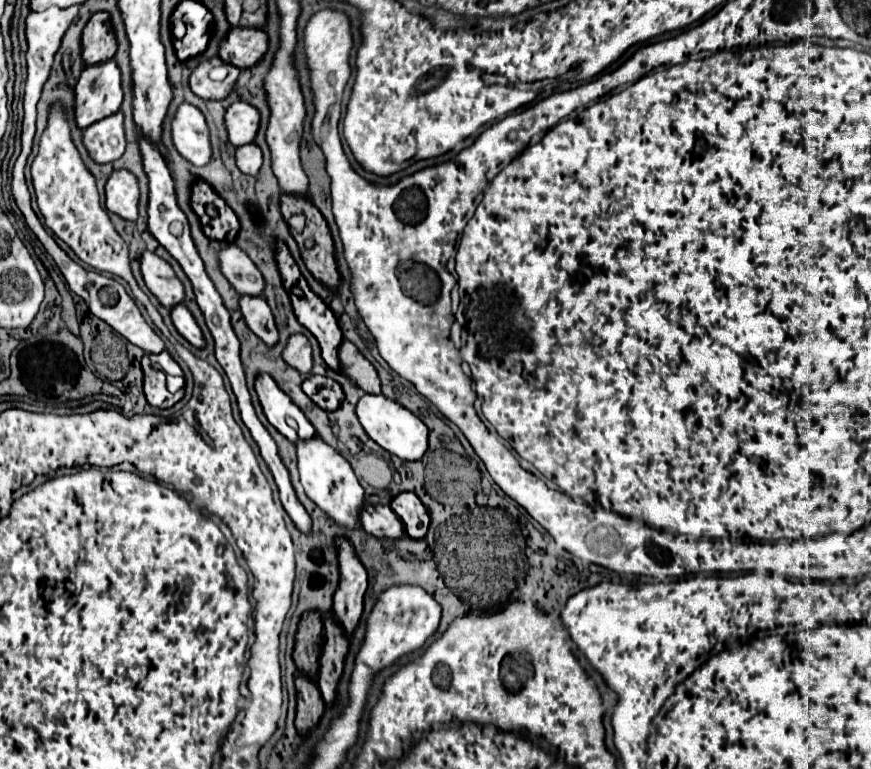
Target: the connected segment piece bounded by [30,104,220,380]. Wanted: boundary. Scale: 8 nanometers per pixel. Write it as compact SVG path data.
M60 104L52 106L50 112L50 120L48 126L40 138L40 146L38 146L38 154L30 166L30 174L32 174L32 184L34 184L34 192L36 192L36 202L38 208L44 216L44 224L46 228L50 228L60 240L64 240L72 252L86 262L88 266L92 266L98 272L110 272L114 276L120 276L122 280L126 280L132 288L132 294L136 300L140 300L148 312L148 316L152 318L152 322L158 326L158 330L174 344L178 356L186 362L186 364L194 364L194 372L204 372L206 380L220 380L218 372L204 360L196 358L190 350L186 350L182 344L178 344L178 340L168 332L166 324L162 322L160 312L150 304L148 296L138 288L132 270L130 270L130 260L128 260L128 246L126 242L120 238L120 234L114 230L106 210L100 206L100 196L96 190L96 180L94 176L86 170L84 162L80 160L78 150L72 144L70 138L70 128L66 122L66 114L60 108Z

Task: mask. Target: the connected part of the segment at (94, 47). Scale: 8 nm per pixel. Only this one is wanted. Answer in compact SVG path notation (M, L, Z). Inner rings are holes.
M96 12L82 30L82 64L94 66L112 60L116 54L116 38L110 26L106 26L108 14Z

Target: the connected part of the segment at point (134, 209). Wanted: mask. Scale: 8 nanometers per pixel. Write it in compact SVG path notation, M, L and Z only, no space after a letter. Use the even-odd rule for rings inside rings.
M116 170L106 182L106 208L124 220L138 218L138 182L128 170Z

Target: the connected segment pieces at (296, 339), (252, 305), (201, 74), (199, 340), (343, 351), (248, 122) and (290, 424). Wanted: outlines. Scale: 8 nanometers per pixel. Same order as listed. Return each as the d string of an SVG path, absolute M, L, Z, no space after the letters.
M292 334L286 342L286 348L282 352L282 358L286 364L296 368L302 374L310 374L312 370L312 348L304 334Z
M240 296L240 312L246 320L246 326L268 346L276 344L278 330L274 324L274 316L262 296Z
M210 58L210 60L202 60L190 74L190 88L196 96L204 98L204 100L224 100L232 86L236 84L238 80L238 74L240 70L234 68L232 64L226 64L228 68L228 76L222 80L222 82L214 82L208 78L208 70L212 66L218 66L218 64L224 64L220 58Z
M184 302L176 304L172 310L170 310L170 316L172 316L172 322L176 326L176 330L180 332L182 338L186 338L192 346L196 348L204 348L204 336L194 320L194 316L190 314L190 310L186 308Z
M344 340L338 348L338 360L340 370L344 376L348 376L360 390L368 394L380 394L380 378L376 368L358 352L358 348Z
M234 102L224 114L224 124L228 130L228 140L234 146L244 146L254 142L258 132L258 110L246 102Z
M260 372L254 382L258 400L262 404L262 410L268 418L268 422L290 442L298 440L310 440L316 436L314 426L308 422L304 412L278 388L274 378Z

